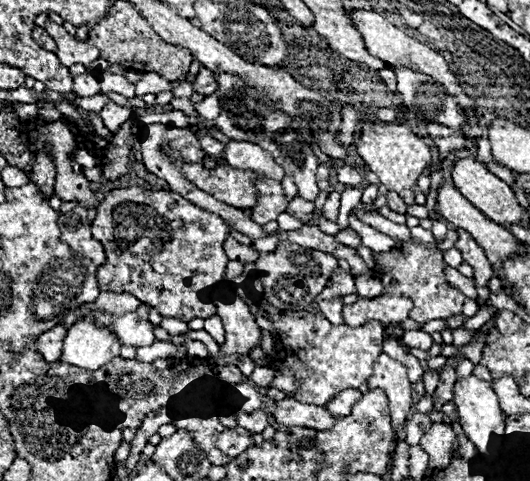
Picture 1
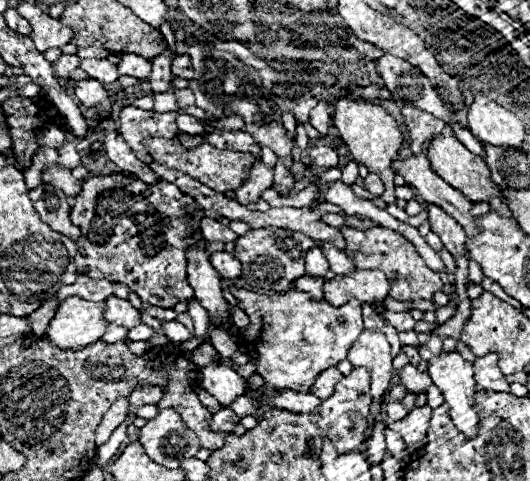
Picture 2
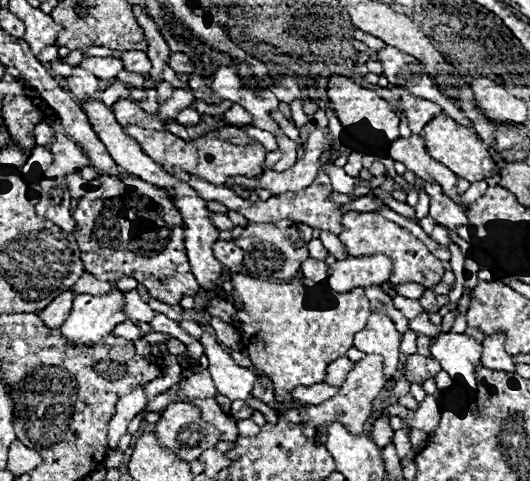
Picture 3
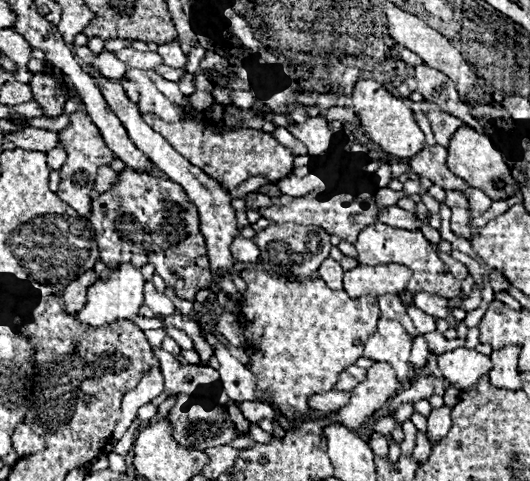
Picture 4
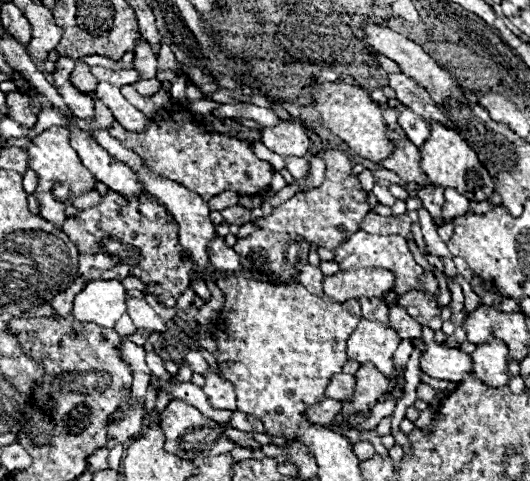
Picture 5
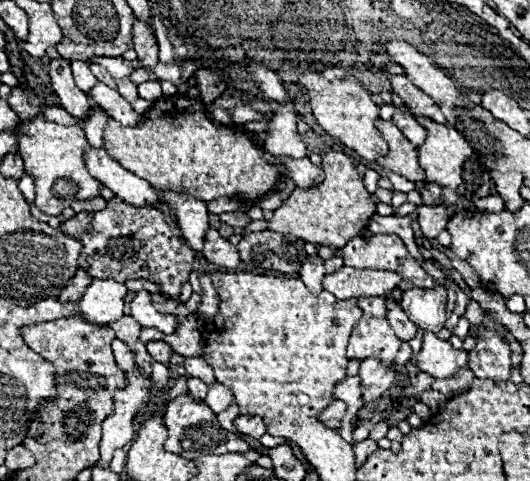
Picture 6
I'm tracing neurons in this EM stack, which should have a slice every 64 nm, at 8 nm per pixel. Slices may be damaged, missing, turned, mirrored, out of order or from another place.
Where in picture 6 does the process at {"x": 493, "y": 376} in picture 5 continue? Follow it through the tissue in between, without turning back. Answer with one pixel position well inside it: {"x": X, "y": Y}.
{"x": 490, "y": 359}

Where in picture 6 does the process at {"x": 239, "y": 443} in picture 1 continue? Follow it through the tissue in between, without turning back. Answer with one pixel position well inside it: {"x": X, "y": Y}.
{"x": 252, "y": 425}

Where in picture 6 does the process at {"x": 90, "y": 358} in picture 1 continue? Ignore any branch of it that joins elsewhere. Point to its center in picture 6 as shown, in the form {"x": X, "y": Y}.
{"x": 105, "y": 301}

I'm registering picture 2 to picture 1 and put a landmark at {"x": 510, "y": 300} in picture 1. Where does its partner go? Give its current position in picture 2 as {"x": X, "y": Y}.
{"x": 489, "y": 278}

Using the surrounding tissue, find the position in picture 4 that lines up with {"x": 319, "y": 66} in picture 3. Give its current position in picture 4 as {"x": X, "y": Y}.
{"x": 350, "y": 72}

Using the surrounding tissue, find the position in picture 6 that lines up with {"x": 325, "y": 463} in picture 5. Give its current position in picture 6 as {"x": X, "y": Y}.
{"x": 325, "y": 463}

